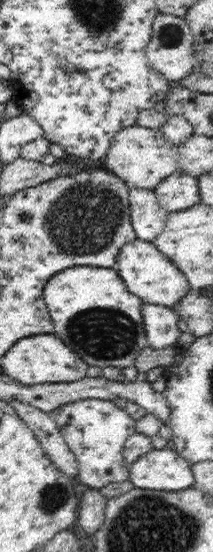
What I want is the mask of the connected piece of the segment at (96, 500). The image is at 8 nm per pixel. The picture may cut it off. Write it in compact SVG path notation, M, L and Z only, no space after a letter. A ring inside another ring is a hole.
M89 488L79 499L77 526L83 532L93 535L93 532L97 532L97 529L103 524L104 512L109 498L102 494L100 489Z

